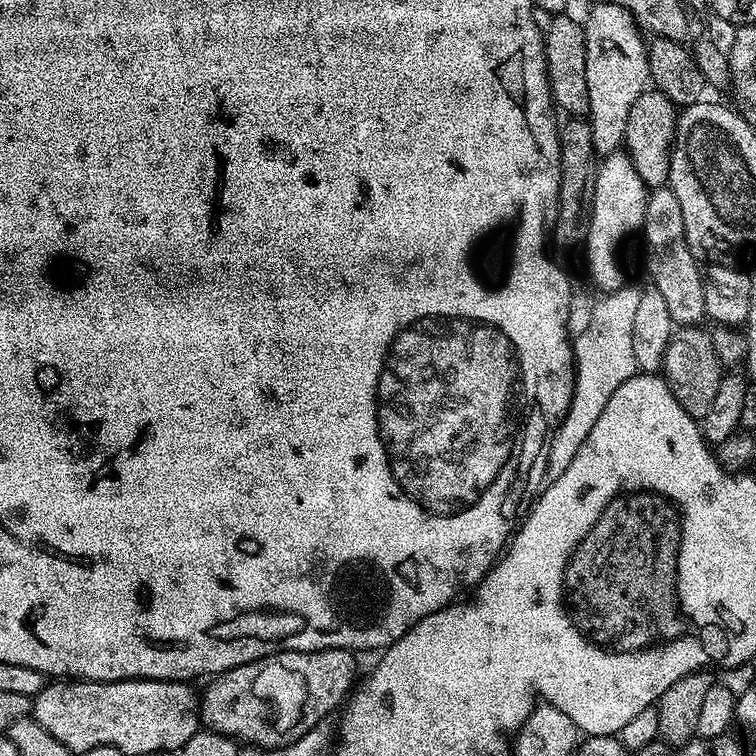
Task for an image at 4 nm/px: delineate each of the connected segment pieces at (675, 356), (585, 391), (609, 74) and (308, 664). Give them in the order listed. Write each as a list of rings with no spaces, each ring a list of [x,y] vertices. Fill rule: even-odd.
[[[680,326],[675,329],[666,346],[662,375],[667,380],[678,406],[693,418],[702,418],[718,395],[722,365],[714,354],[711,331],[704,326]]]
[[[625,286],[616,292],[609,292],[592,308],[580,337],[574,340],[574,383],[572,401],[568,413],[564,415],[560,425],[550,436],[546,448],[546,464],[548,460],[549,477],[555,478],[574,462],[574,454],[586,442],[590,430],[594,430],[594,422],[598,422],[598,414],[606,410],[606,402],[610,402],[610,394],[622,386],[638,369],[634,362],[634,346],[632,331],[634,330],[634,314],[638,310],[641,289]]]
[[[614,2],[593,3],[583,25],[586,34],[586,90],[590,94],[586,119],[592,126],[596,155],[603,158],[623,145],[630,106],[634,106],[649,87],[648,50],[635,18]]]
[[[323,648],[317,652],[281,650],[219,673],[207,681],[208,689],[198,700],[203,727],[253,748],[285,748],[295,740],[304,740],[307,732],[319,720],[326,719],[336,707],[339,709],[353,691],[358,675],[356,660],[352,656],[355,655],[346,648]]]

